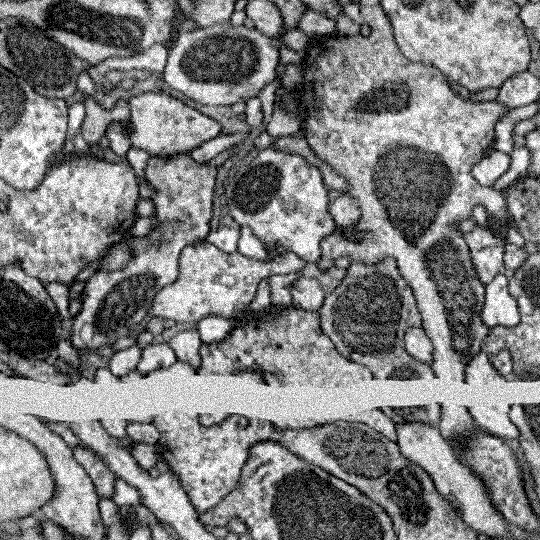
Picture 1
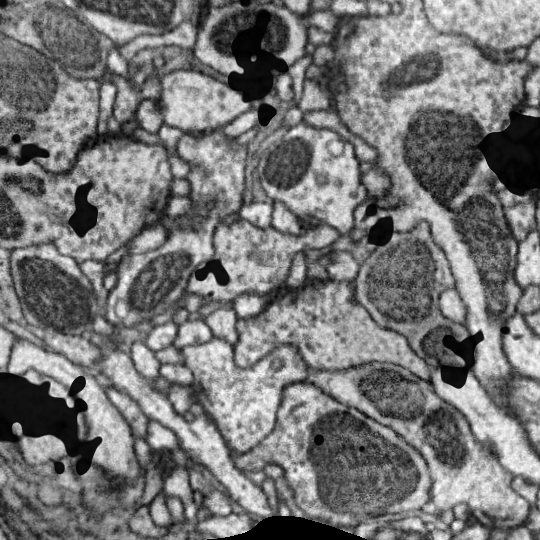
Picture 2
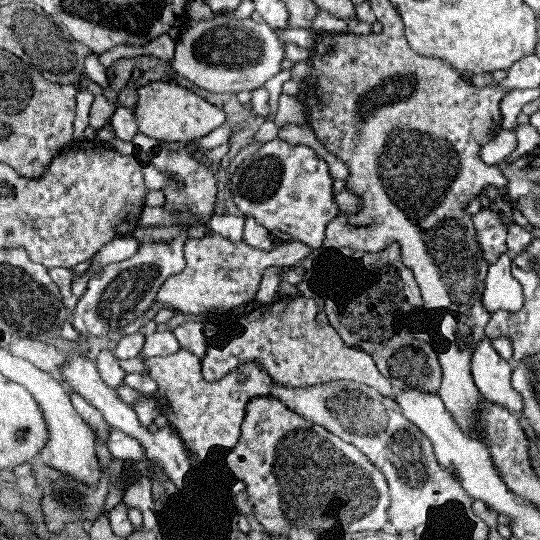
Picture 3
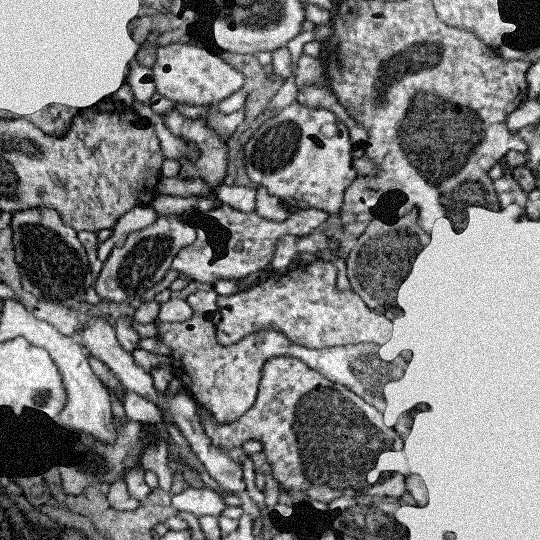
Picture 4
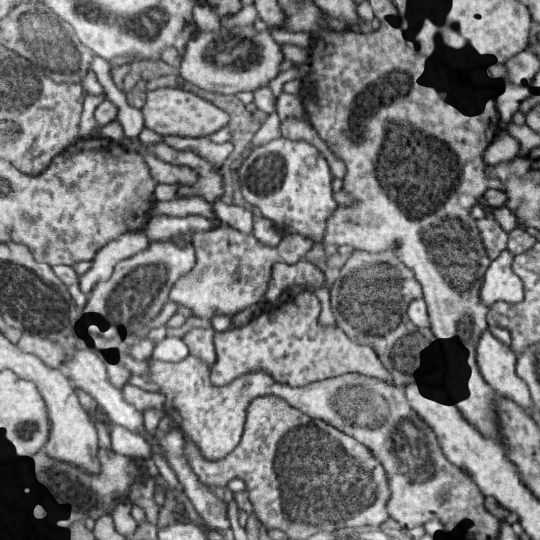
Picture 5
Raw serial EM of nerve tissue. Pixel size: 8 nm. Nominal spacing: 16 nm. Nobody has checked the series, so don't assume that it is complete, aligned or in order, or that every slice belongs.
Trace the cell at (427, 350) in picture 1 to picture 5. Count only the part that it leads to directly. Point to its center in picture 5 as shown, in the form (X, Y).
(417, 310)

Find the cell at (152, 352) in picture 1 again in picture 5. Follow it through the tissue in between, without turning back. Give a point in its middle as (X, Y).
(172, 349)

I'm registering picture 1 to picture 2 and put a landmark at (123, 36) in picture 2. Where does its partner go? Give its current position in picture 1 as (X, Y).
(93, 57)

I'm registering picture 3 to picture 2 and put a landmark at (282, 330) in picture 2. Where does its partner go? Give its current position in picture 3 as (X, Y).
(249, 345)

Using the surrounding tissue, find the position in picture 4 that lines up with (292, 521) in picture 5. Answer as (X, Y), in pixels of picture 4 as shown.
(313, 482)

